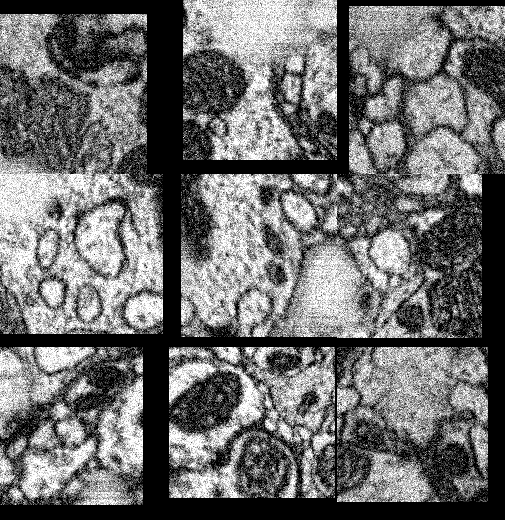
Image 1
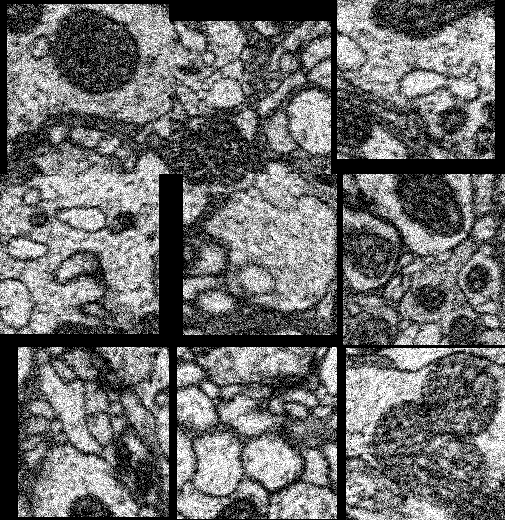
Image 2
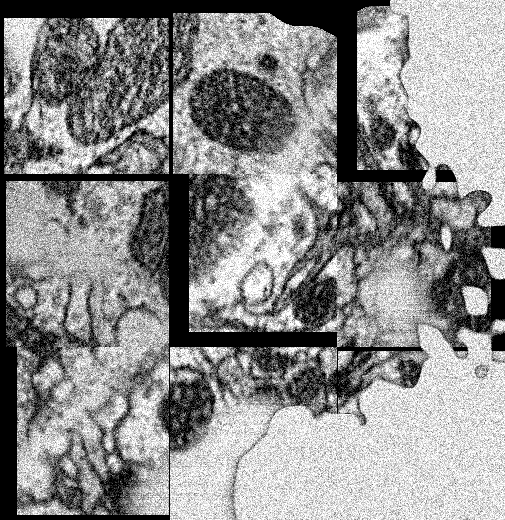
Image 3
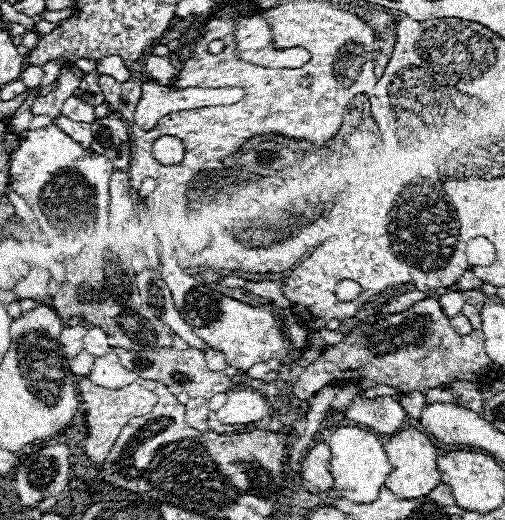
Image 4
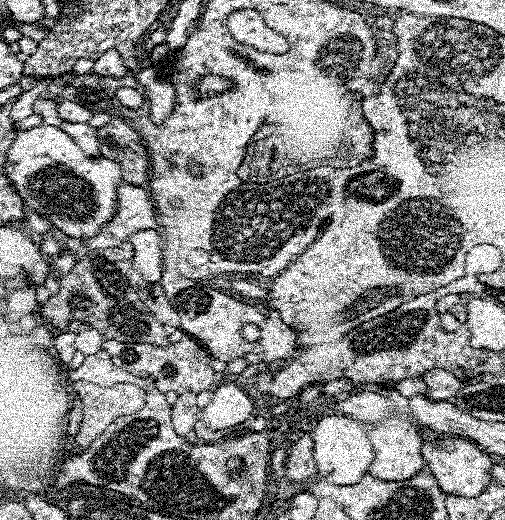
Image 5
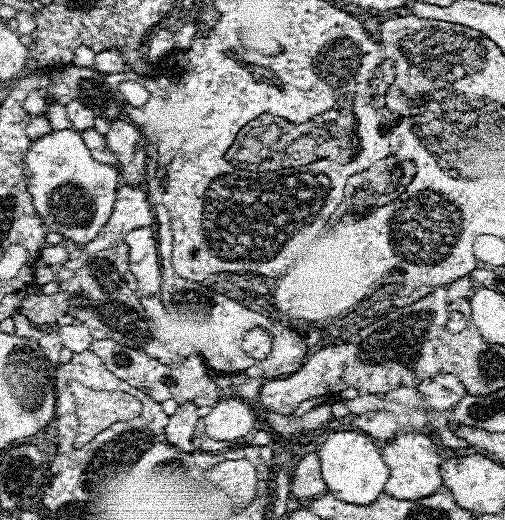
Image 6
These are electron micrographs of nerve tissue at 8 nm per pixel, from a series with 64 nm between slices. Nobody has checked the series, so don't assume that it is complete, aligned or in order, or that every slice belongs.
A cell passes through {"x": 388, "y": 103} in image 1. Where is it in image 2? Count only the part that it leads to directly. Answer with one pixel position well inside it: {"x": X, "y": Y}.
{"x": 243, "y": 412}

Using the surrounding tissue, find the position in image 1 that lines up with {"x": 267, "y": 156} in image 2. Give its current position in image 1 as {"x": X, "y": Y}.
{"x": 459, "y": 190}

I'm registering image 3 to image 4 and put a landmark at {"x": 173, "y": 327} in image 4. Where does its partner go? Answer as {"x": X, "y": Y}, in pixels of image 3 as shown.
{"x": 304, "y": 351}

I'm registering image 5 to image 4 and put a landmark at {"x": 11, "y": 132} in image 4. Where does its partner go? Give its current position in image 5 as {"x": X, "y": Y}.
{"x": 3, "y": 126}

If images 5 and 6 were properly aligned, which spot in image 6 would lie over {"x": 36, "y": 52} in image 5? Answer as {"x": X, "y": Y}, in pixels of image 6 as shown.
{"x": 37, "y": 32}

